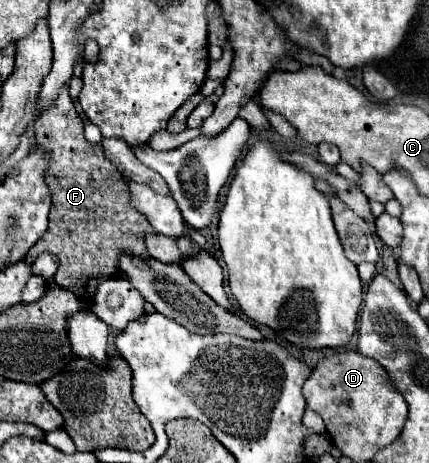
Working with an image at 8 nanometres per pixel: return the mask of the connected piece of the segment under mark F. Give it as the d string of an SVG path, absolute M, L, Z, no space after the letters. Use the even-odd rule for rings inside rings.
M61 91L57 103L35 121L35 143L49 159L45 183L53 193L53 203L49 227L41 241L31 247L25 261L31 265L41 253L57 255L59 269L53 281L89 303L99 283L117 277L119 255L125 251L125 245L143 245L141 239L155 231L145 215L131 205L127 181L117 167L105 159L103 147L83 137L83 123L73 107L69 91Z

